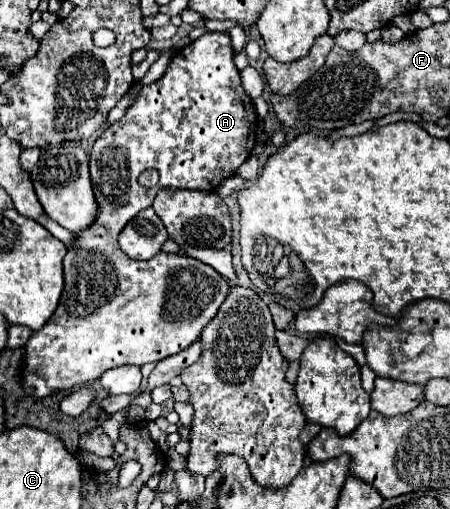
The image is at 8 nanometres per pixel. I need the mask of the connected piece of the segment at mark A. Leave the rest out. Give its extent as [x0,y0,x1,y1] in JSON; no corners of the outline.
[22,32,256,398]

